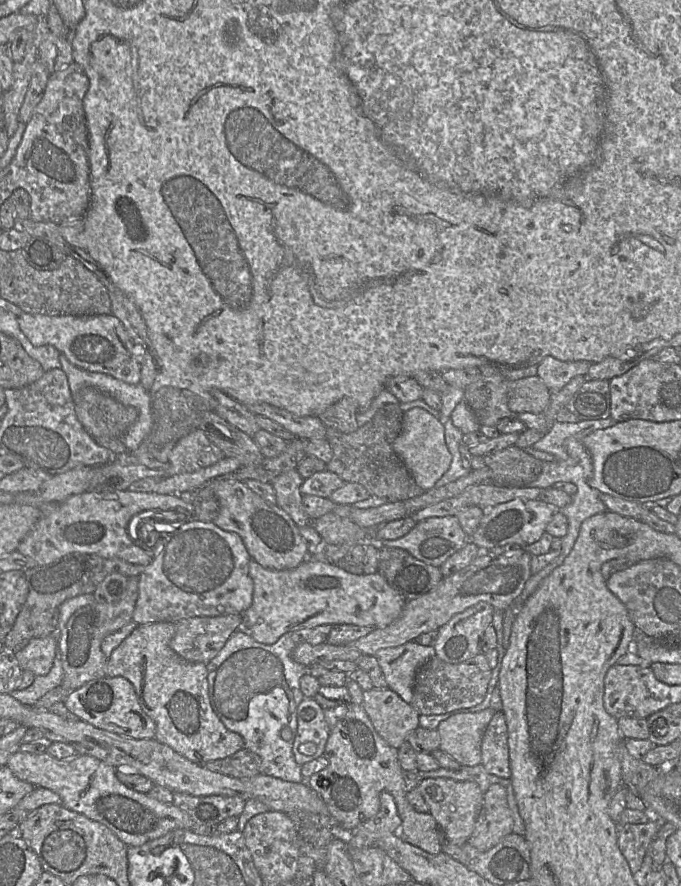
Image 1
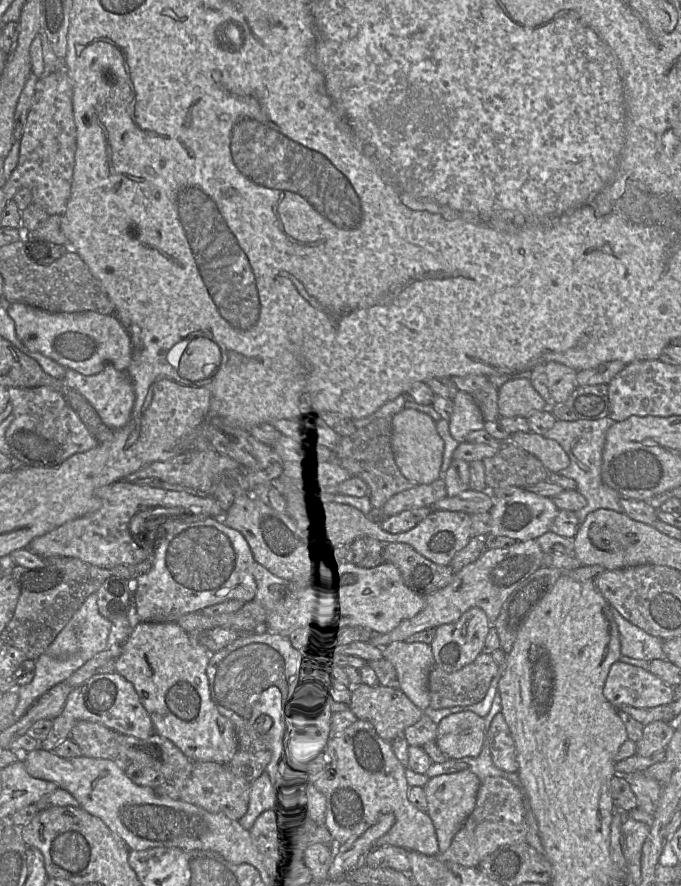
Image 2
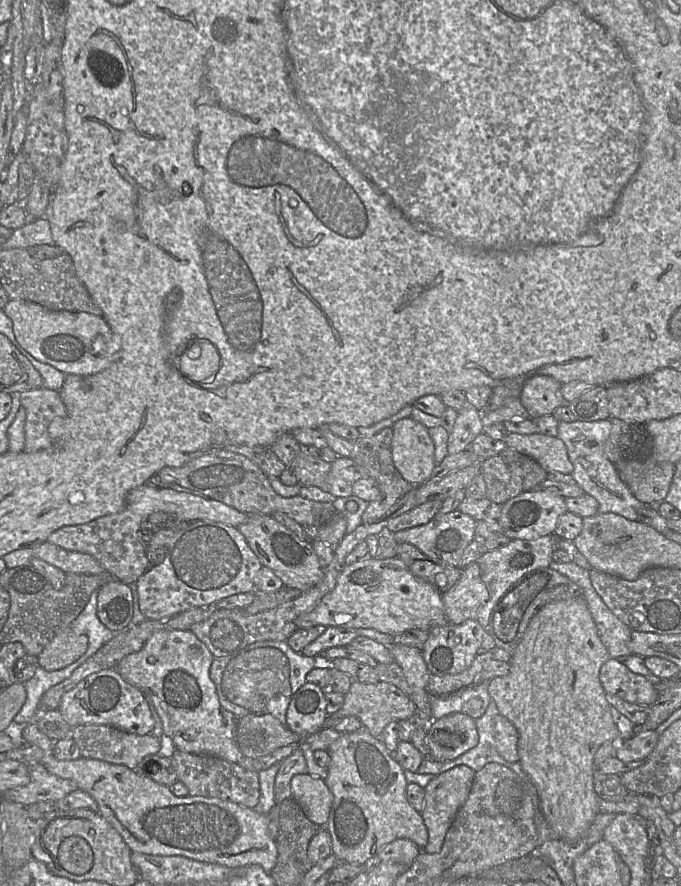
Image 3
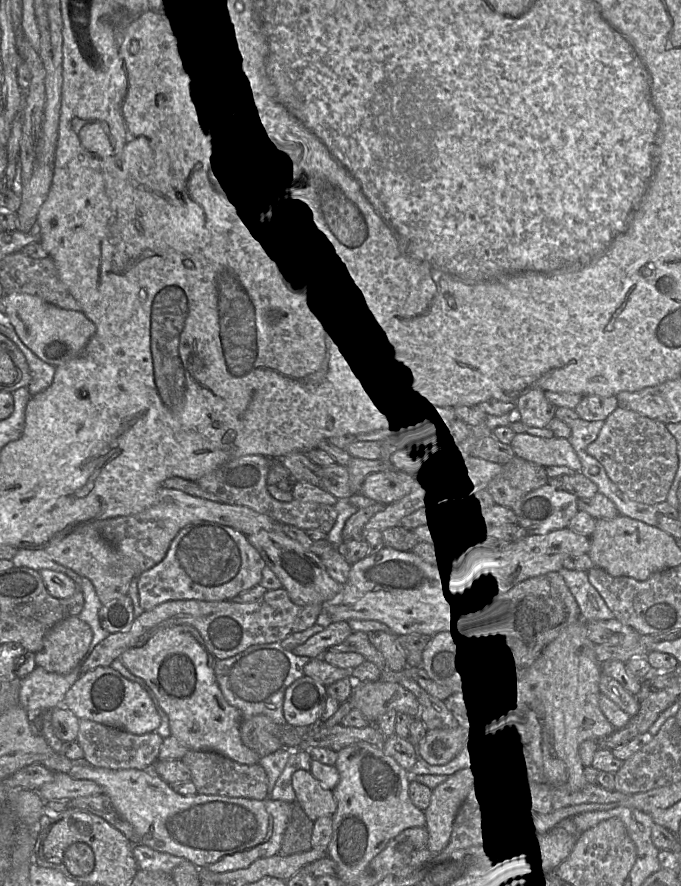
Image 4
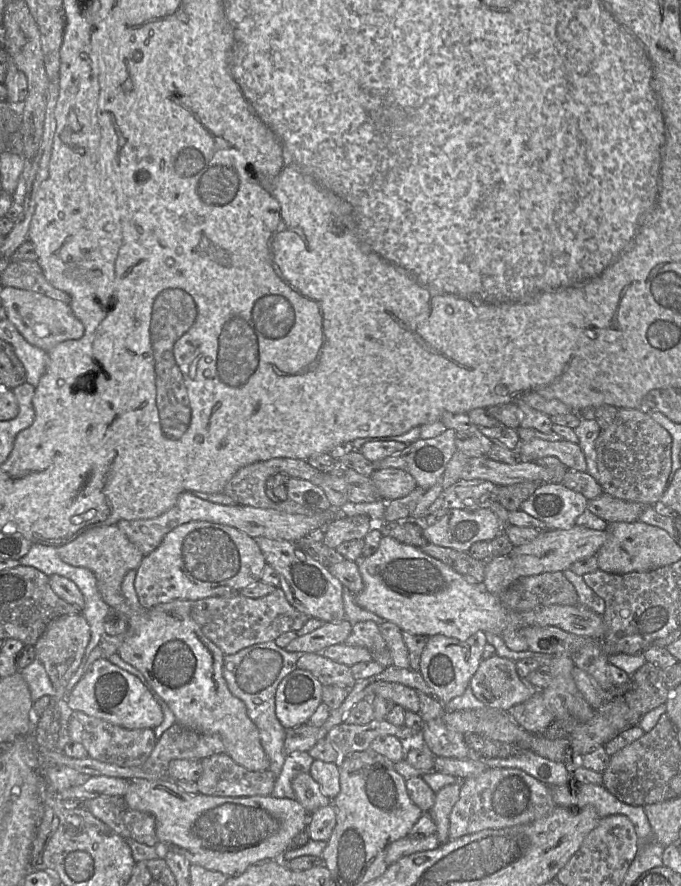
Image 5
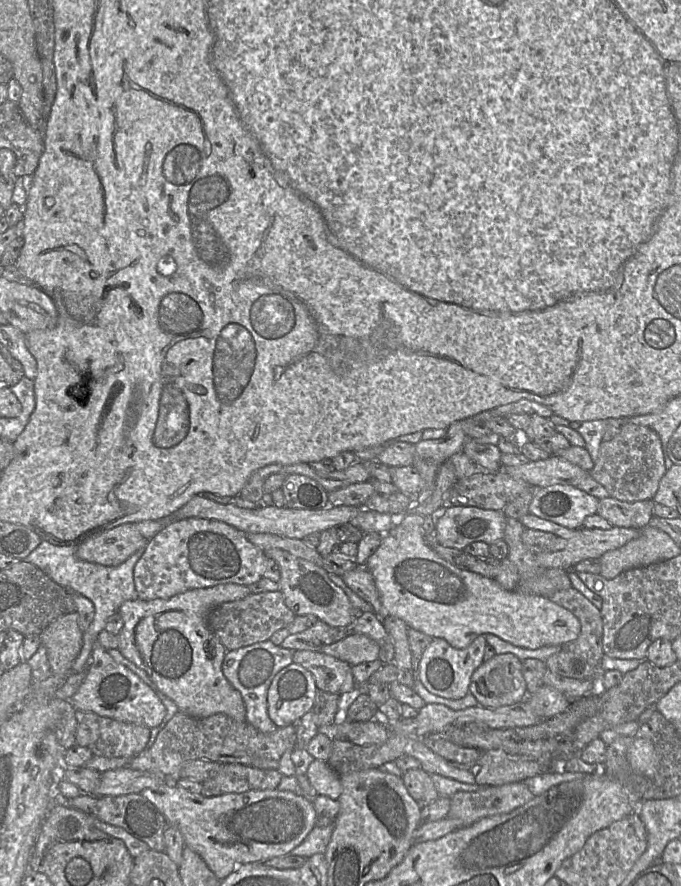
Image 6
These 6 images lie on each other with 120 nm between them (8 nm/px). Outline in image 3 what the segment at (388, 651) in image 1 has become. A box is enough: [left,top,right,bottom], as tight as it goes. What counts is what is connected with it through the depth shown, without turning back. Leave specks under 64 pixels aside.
[389,643,430,689]

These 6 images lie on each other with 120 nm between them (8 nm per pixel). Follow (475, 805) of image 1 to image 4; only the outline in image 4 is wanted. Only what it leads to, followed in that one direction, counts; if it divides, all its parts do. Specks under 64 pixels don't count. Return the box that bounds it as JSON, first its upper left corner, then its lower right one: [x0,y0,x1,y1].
[423,769,468,853]

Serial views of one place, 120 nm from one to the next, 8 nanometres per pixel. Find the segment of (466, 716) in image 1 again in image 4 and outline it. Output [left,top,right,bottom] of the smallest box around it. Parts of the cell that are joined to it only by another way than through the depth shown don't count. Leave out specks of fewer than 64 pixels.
[416,725,460,765]

